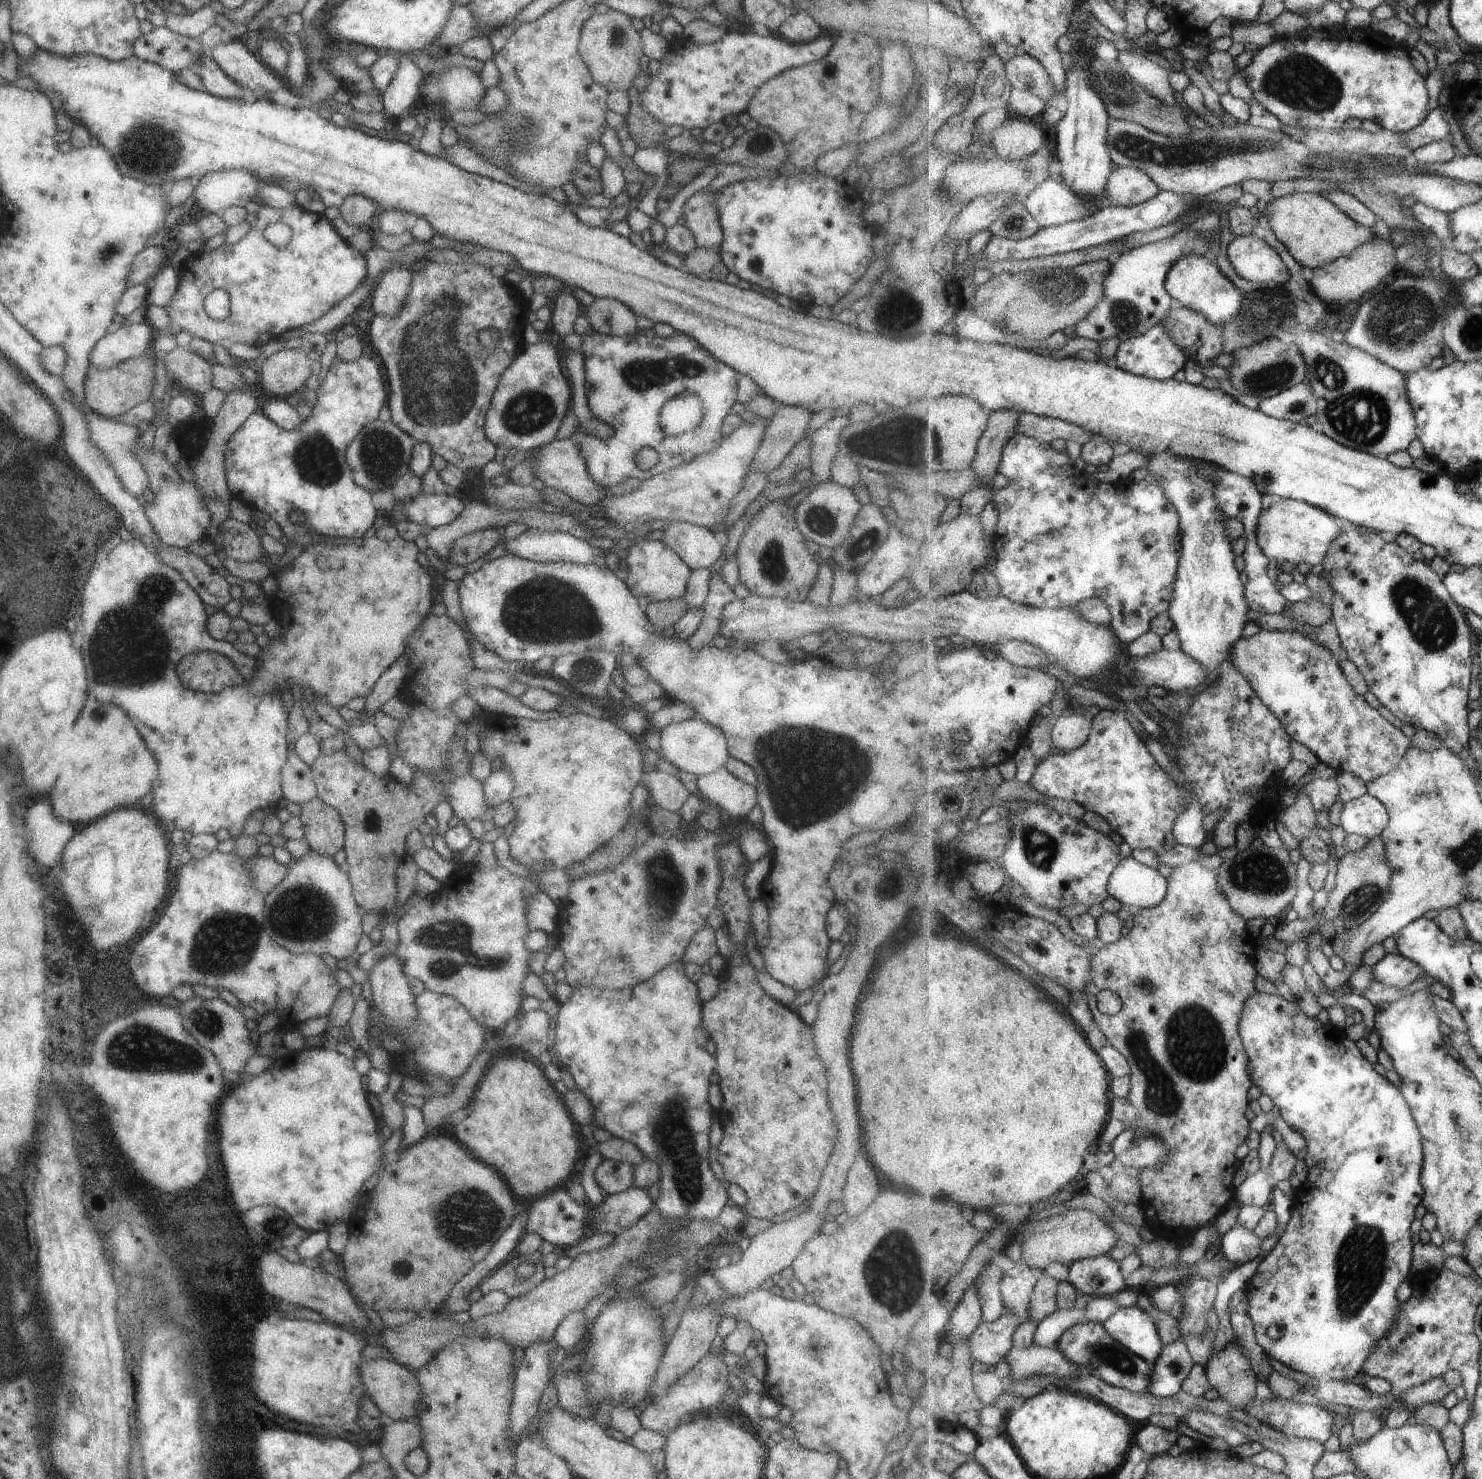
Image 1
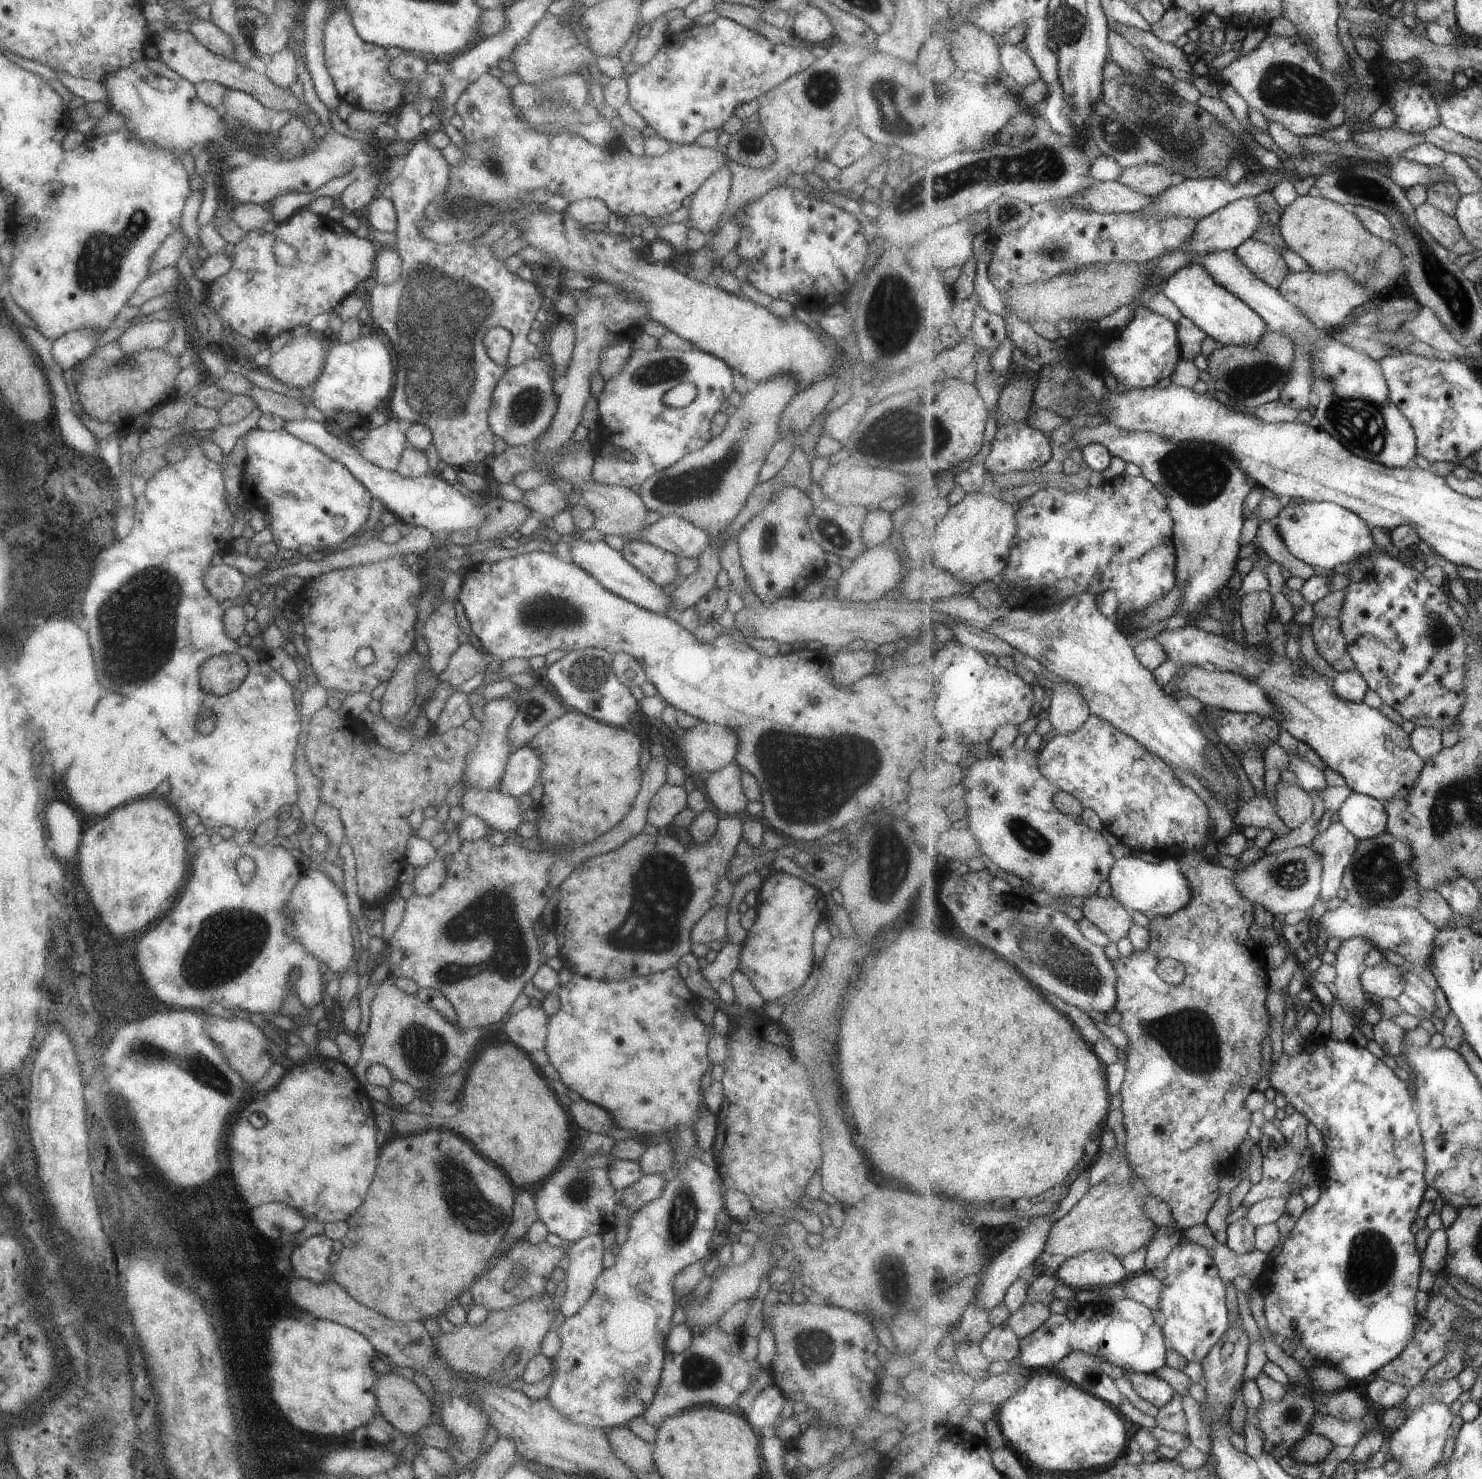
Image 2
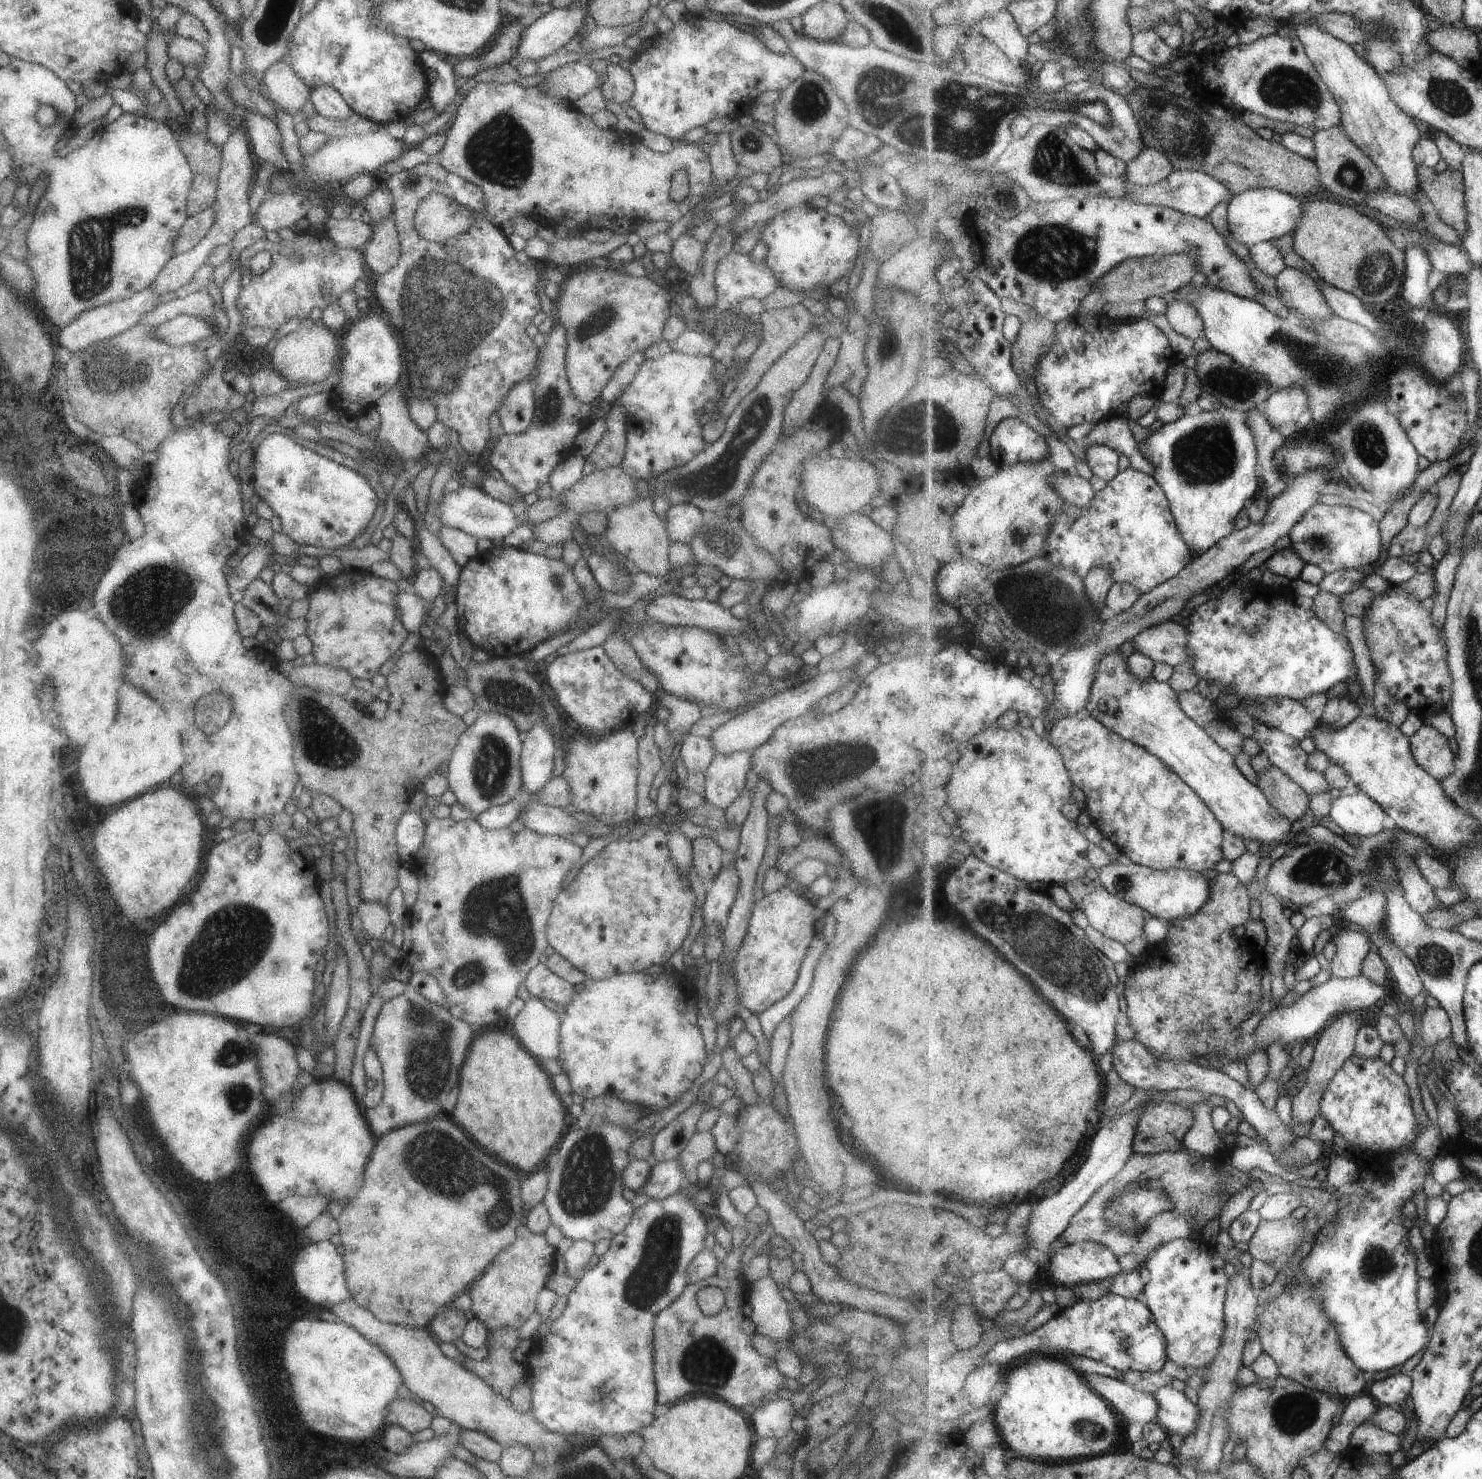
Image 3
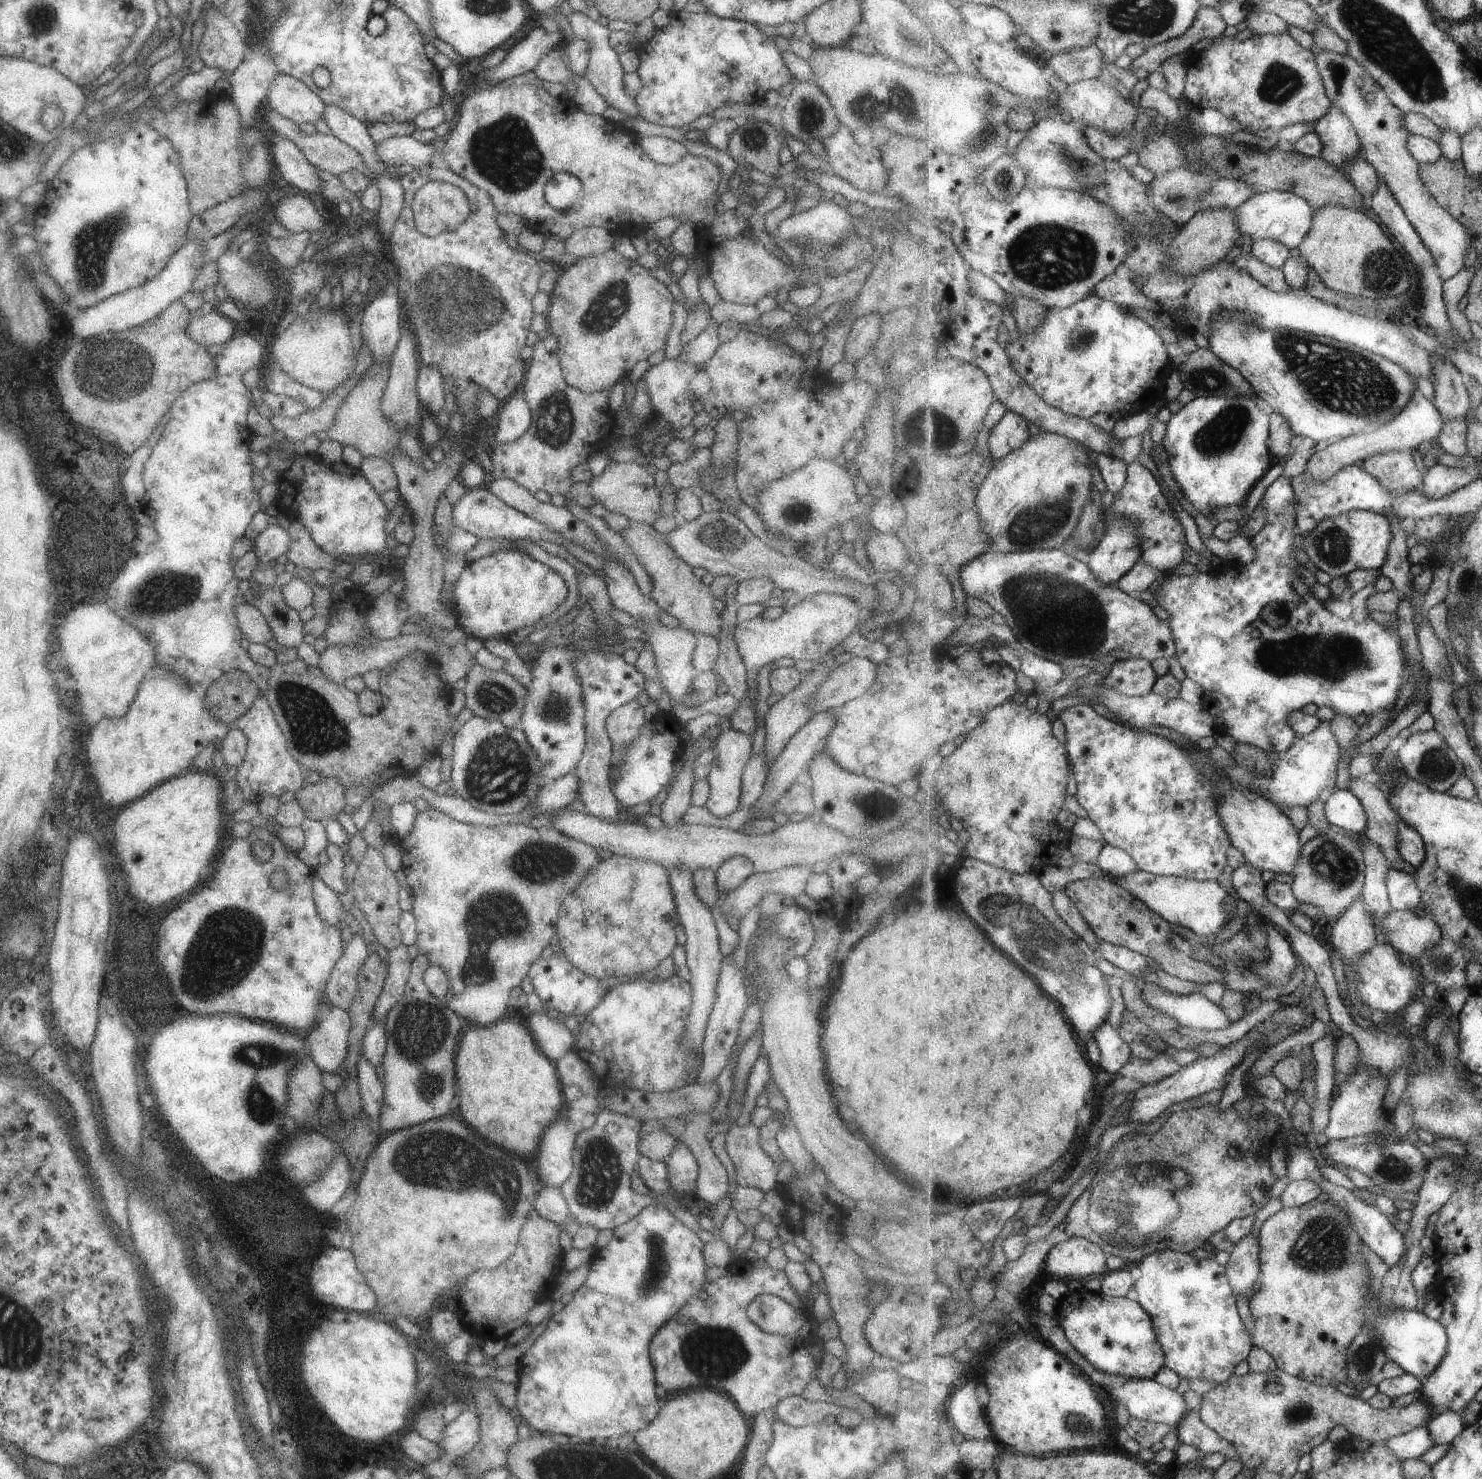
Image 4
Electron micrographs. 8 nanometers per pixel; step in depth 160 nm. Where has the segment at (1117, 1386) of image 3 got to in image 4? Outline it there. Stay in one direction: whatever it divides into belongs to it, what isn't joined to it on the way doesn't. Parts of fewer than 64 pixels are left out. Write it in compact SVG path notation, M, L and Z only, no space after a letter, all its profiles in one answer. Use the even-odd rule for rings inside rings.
M1153 1379L1129 1381L1109 1393L1114 1404L1122 1404L1131 1417L1165 1423L1173 1428L1178 1428L1189 1410L1176 1389L1167 1388Z

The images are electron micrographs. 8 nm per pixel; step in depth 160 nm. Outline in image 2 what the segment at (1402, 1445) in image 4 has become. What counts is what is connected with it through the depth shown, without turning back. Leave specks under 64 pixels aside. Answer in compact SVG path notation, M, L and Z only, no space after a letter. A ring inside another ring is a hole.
M1315 1414L1313 1418L1313 1426L1311 1426L1312 1434L1322 1435L1324 1438L1331 1440L1336 1446L1347 1446L1355 1450L1361 1440L1369 1434L1373 1434L1380 1424L1376 1421L1375 1416L1367 1414L1365 1420L1355 1420L1345 1422L1333 1416L1325 1416L1325 1414Z

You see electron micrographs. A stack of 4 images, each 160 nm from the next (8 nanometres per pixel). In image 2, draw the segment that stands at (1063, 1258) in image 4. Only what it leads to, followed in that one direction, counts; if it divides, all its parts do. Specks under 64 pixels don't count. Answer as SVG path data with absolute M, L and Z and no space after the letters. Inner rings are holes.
M1091 1250L1069 1258L1055 1276L1075 1291L1105 1288L1129 1278L1122 1260L1107 1250Z

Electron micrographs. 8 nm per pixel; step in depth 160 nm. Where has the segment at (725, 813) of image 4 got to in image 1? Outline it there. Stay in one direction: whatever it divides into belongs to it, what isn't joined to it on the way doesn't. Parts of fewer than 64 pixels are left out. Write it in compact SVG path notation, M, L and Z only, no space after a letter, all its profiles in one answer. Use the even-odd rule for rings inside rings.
M724 767L696 780L695 794L731 817L745 817L757 804L756 789L734 778Z

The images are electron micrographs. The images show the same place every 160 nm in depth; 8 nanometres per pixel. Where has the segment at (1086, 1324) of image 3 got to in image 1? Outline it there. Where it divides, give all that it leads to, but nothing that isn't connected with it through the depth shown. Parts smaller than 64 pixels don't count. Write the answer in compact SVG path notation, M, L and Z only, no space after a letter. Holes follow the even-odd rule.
M1141 1306L1120 1307L1103 1323L1113 1340L1151 1364L1161 1358L1164 1344L1157 1322Z

